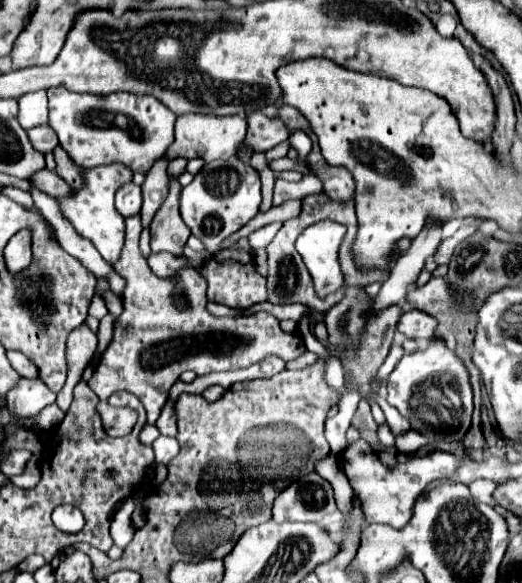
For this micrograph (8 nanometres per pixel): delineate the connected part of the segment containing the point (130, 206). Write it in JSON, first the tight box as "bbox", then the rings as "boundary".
{"bbox":[115,181,141,217],"boundary":[[[133,181],[123,185],[115,195],[115,207],[123,217],[137,215],[141,209],[141,187]]]}

